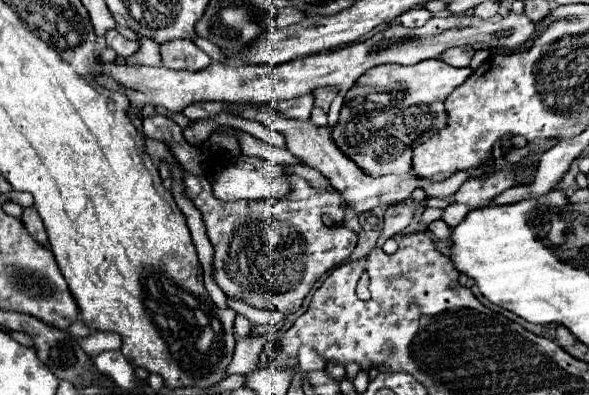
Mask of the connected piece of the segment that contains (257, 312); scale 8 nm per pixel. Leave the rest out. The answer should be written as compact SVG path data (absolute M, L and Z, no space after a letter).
M228 299L228 307L232 307L236 313L248 317L254 325L268 325L268 323L278 323L284 319L282 313L276 311L268 311L268 309L256 309L240 299Z

